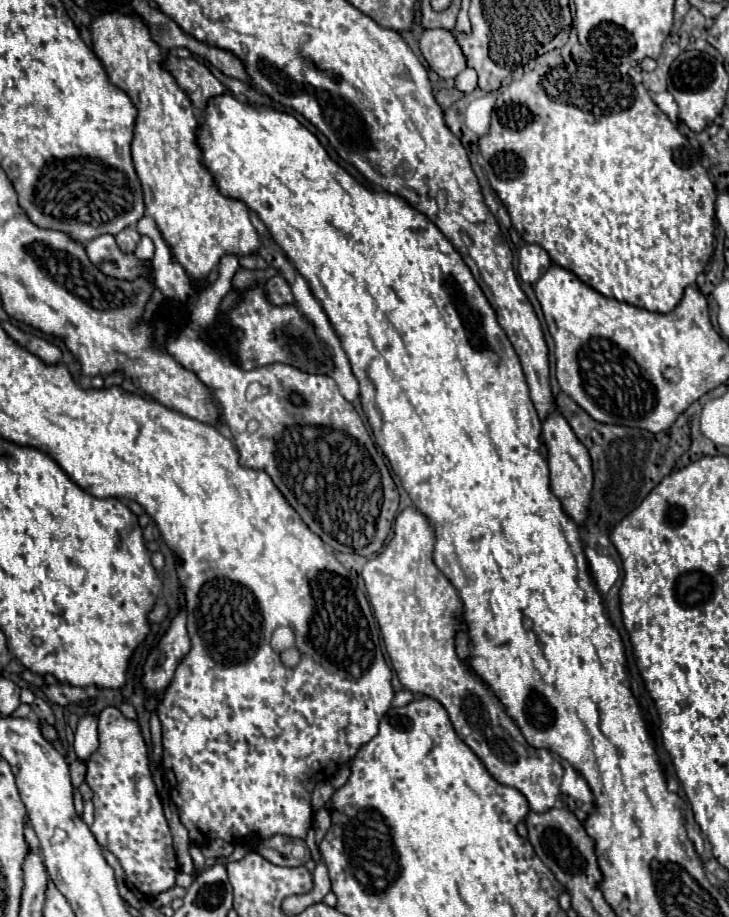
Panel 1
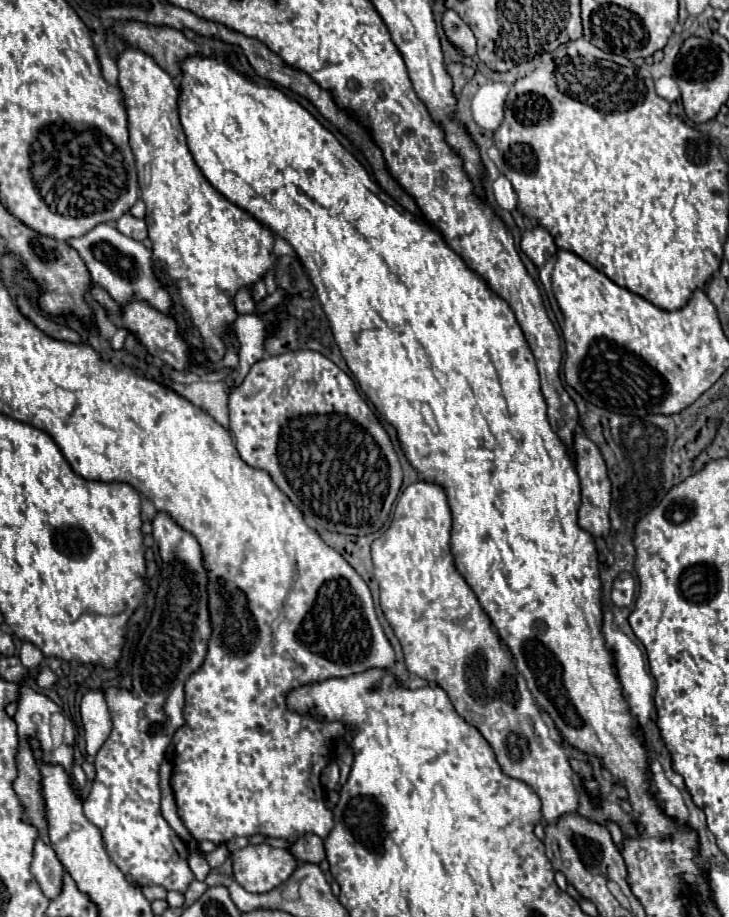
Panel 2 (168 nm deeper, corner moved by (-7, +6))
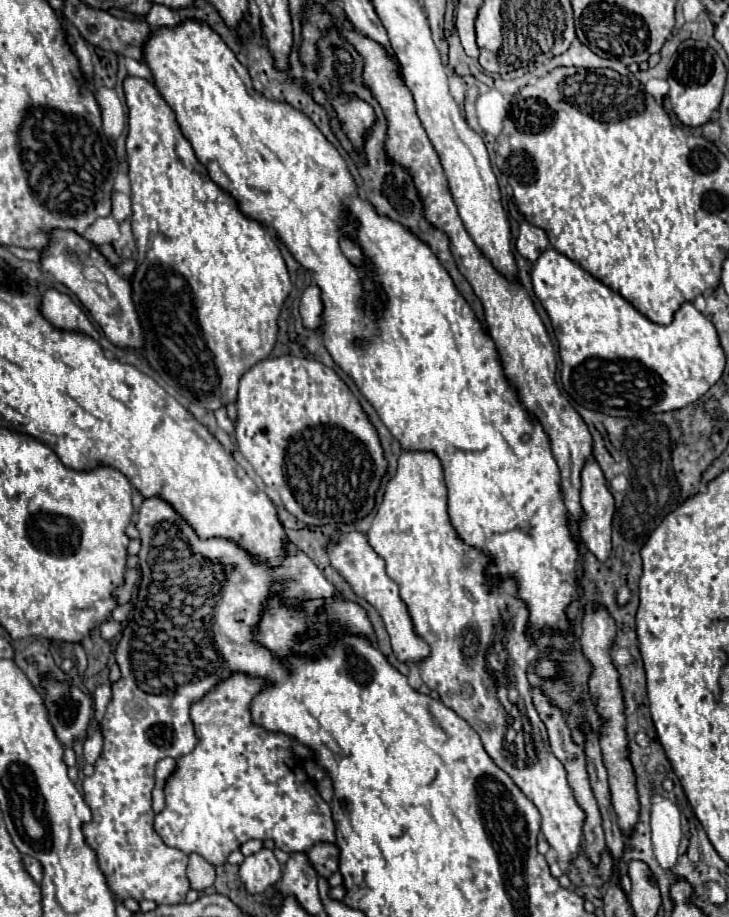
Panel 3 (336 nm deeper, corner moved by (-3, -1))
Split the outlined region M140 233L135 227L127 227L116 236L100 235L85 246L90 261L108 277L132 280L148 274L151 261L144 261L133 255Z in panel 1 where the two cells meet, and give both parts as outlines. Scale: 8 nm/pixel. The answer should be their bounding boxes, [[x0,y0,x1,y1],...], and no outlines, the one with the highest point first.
[[115,227,141,254],[85,235,151,280]]

